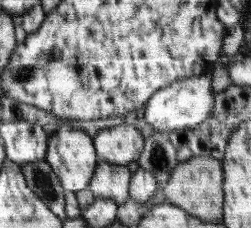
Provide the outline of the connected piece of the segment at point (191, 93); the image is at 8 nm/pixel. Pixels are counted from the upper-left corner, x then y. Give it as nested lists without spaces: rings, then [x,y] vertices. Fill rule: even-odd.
[[[196,75],[182,79],[160,91],[157,91],[144,106],[144,119],[156,132],[171,135],[174,130],[192,129],[206,121],[214,111],[215,94],[209,85],[209,75]]]

